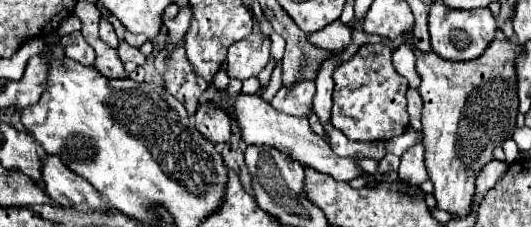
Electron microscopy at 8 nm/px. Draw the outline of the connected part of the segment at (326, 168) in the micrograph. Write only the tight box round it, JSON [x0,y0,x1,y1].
[214,91,362,181]

